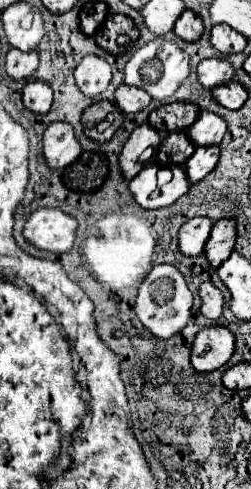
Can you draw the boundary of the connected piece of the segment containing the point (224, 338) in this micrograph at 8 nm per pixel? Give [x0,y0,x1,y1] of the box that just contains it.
[191,327,235,373]

